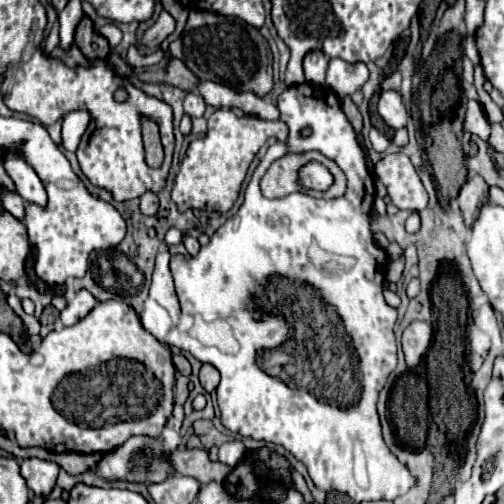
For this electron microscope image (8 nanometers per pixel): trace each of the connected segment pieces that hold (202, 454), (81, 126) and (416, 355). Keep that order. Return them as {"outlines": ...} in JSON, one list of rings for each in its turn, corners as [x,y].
{"outlines":[[[[190,448],[172,450],[170,460],[172,460],[176,472],[180,472],[184,476],[192,476],[202,484],[206,484],[210,480],[224,482],[228,478],[228,474],[232,472],[230,466],[226,466],[222,462],[212,462],[208,458],[206,450],[190,450]]],[[[76,110],[70,112],[64,122],[62,122],[62,146],[70,152],[74,152],[78,148],[78,142],[86,130],[90,122],[90,114],[86,110]]],[[[412,322],[402,334],[402,350],[406,356],[408,368],[414,368],[432,340],[432,326],[428,322]]]]}

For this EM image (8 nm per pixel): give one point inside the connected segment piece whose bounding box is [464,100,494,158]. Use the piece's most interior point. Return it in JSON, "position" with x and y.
{"position":[476,123]}

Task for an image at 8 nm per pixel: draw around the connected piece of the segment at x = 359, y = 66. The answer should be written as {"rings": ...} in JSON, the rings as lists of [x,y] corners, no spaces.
{"rings":[[[332,58],[326,72],[326,84],[338,94],[338,98],[350,96],[360,90],[368,80],[368,68],[364,62],[344,62],[340,58]]]}

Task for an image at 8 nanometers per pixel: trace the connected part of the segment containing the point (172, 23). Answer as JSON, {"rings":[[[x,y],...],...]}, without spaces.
{"rings":[[[162,12],[158,22],[144,34],[142,42],[148,48],[160,48],[160,44],[174,32],[174,28],[176,28],[176,20],[168,12]]]}

